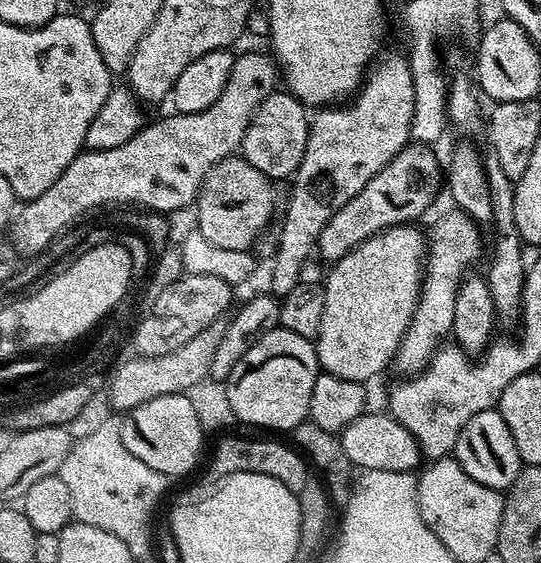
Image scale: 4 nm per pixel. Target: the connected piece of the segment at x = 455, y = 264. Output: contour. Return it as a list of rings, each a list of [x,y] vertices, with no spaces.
[[[461,212],[446,214],[431,230],[424,259],[422,293],[414,309],[412,320],[400,340],[393,365],[403,370],[403,375],[417,376],[426,369],[430,357],[447,341],[453,328],[456,296],[464,279],[471,273],[470,265],[482,254],[482,234],[479,223]]]

